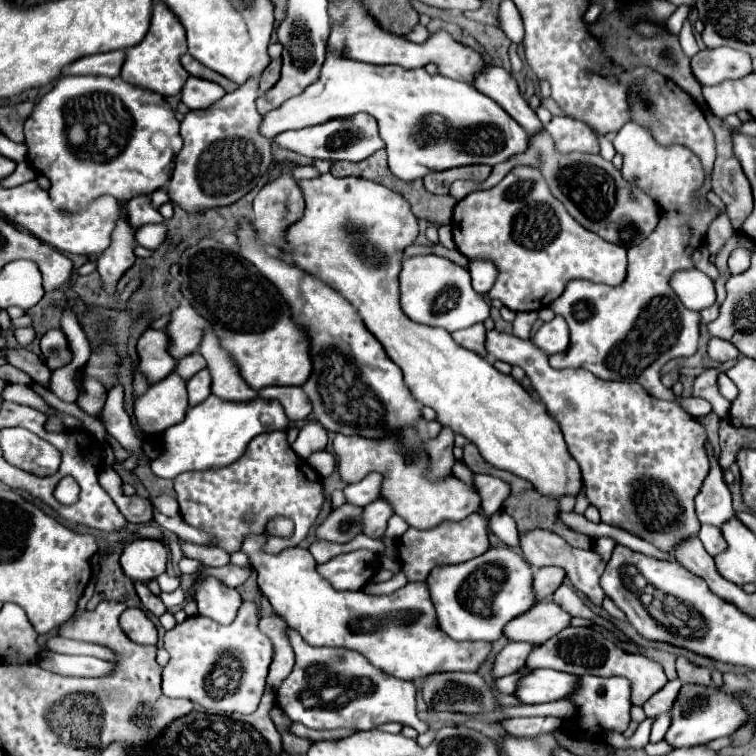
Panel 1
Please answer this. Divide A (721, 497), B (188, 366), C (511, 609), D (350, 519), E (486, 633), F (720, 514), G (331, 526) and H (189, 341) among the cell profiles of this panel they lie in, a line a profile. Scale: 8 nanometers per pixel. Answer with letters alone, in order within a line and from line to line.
A F
B
C E
D G
H

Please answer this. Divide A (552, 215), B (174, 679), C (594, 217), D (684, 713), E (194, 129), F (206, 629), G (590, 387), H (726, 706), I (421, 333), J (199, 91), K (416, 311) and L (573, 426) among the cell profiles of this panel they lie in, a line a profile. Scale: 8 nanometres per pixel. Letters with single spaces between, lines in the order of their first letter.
A
B F
C
D H
E
G L
I
J
K

